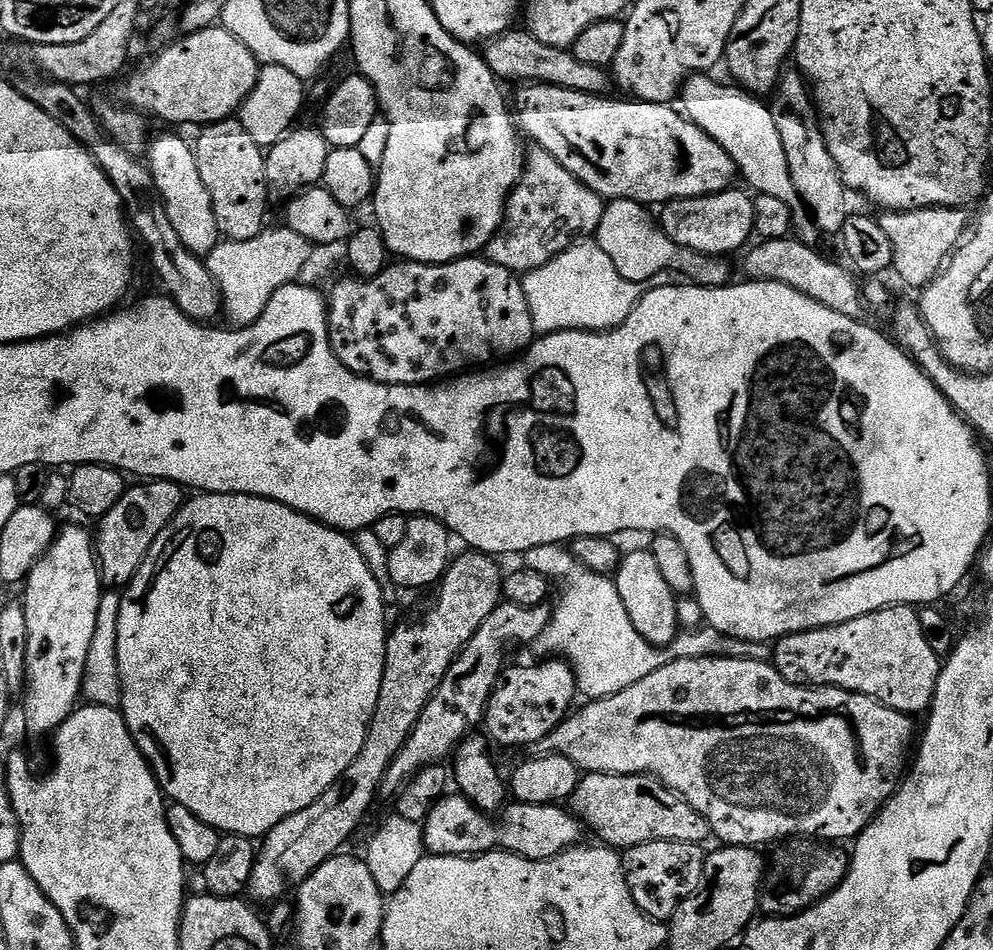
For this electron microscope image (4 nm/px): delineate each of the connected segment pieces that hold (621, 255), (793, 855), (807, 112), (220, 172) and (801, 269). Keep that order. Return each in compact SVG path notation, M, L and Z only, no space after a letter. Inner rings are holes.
M608 200L604 205L602 222L598 226L594 240L602 250L606 250L614 270L630 282L647 285L655 276L663 276L676 264L685 281L700 284L703 288L727 288L733 283L732 268L722 256L707 256L701 252L691 252L680 248L660 228L659 219L652 216L647 207L633 200Z
M792 838L775 849L766 872L766 887L760 894L759 911L768 918L797 916L811 904L828 896L848 872L849 853L816 838ZM828 847L828 848L827 848ZM780 848L780 849L779 849Z
M792 80L788 85L785 83L775 93L774 111L778 134L782 137L782 147L786 150L786 162L790 165L790 178L794 178L794 190L798 190L800 199L811 214L816 227L824 234L839 234L850 215L850 192L844 187L842 174L834 158L830 158L824 136L819 130L816 105L806 91L805 81L800 80Z
M236 118L207 125L201 132L204 133L194 140L198 174L202 174L202 182L206 182L206 190L210 190L210 202L214 206L214 218L218 222L221 237L238 242L258 238L258 234L266 227L264 219L268 216L268 204L270 205L266 162L264 161L265 149L260 148L258 142L254 142L254 138L250 138L250 134L246 134L246 130Z
M799 238L760 240L757 245L757 248L749 247L743 253L744 272L748 280L773 280L806 294L806 298L814 298L814 302L852 320L860 320L863 317L866 305L861 285L856 285L857 277L843 263L835 264L834 261L819 256L813 245L803 244Z

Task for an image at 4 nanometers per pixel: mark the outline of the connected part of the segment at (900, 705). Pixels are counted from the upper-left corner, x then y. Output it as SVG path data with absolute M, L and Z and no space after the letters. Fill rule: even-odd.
M897 606L895 608L884 608L881 612L871 612L862 618L854 618L850 622L831 624L828 628L811 628L809 632L796 632L793 636L782 636L774 644L774 667L779 670L782 679L788 680L791 684L796 684L800 688L841 688L847 692L856 692L860 696L869 696L870 699L885 704L887 708L893 708L904 713L905 716L916 718L919 717L919 712L920 715L927 713L928 709L932 707L932 699L934 698L934 690L938 686L942 660L941 657L934 654L933 650L930 650L929 643L926 642L925 635L922 634L919 611L912 606Z

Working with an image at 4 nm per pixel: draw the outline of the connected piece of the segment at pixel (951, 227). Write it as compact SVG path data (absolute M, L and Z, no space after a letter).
M915 208L909 212L885 211L879 217L882 230L886 230L886 238L890 238L890 250L894 250L892 268L900 275L902 283L909 284L910 287L916 288L915 290L922 290L940 273L952 253L960 247L962 237L969 231L970 216L968 220L966 213L967 211L958 208Z

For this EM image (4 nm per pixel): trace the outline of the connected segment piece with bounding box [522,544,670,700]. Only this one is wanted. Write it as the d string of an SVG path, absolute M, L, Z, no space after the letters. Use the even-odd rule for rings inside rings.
M558 544L534 546L529 552L523 553L522 564L525 568L538 570L549 581L561 580L564 589L560 592L560 601L554 604L552 621L546 626L542 637L545 653L566 658L576 676L576 686L581 697L588 700L601 700L607 696L626 690L626 686L634 686L634 682L642 682L646 674L654 674L662 665L668 663L669 653L663 647L646 642L638 630L634 630L634 622L630 622L630 614L626 614L626 606L622 606L622 598L618 598L615 579L601 576L584 568L572 557L567 547Z

